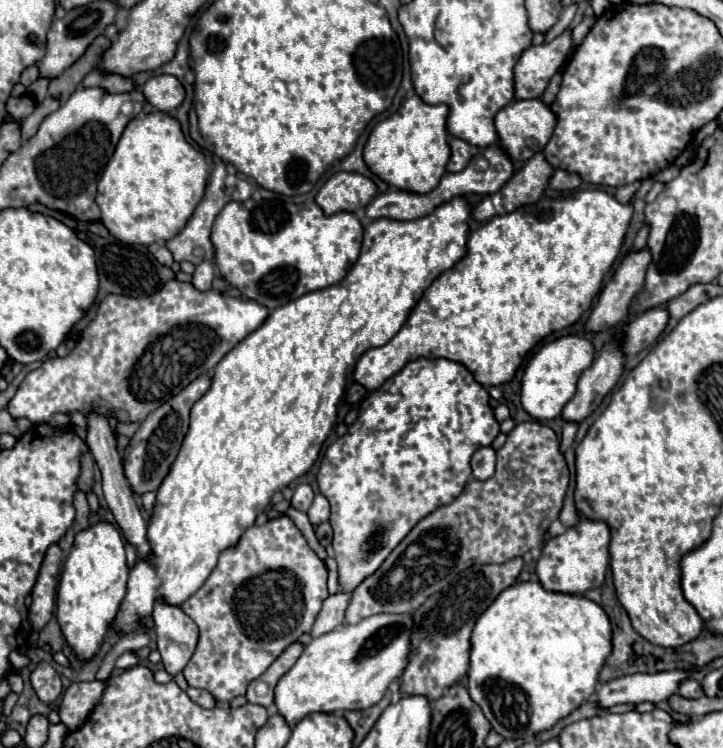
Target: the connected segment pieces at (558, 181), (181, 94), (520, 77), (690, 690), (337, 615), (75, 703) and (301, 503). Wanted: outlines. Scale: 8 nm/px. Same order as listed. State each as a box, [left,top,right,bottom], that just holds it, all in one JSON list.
[[549,170,583,190],[141,74,185,112],[515,32,571,98],[679,680,703,700],[311,592,349,638],[58,680,107,732],[291,484,313,512]]

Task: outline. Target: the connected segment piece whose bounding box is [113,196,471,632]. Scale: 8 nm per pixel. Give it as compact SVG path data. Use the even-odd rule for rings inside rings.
M463 196L453 198L417 220L373 220L365 228L357 262L341 282L279 306L257 330L225 354L213 370L211 388L193 404L191 428L181 446L181 454L177 454L169 478L165 478L161 490L157 490L157 504L147 528L155 560L153 564L137 560L137 566L129 572L127 596L113 622L113 630L131 632L141 624L153 628L151 610L155 598L181 606L181 602L207 580L219 554L255 524L257 514L267 508L273 494L287 488L315 464L335 424L337 404L343 396L347 376L351 378L359 356L387 344L405 324L423 290L467 254L469 220L471 206Z

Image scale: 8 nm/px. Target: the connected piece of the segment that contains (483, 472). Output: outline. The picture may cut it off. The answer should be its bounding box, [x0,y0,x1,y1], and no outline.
[471,446,495,480]

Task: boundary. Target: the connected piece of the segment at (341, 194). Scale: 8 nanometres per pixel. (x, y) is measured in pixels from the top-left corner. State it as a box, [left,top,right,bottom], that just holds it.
[315,172,377,216]

